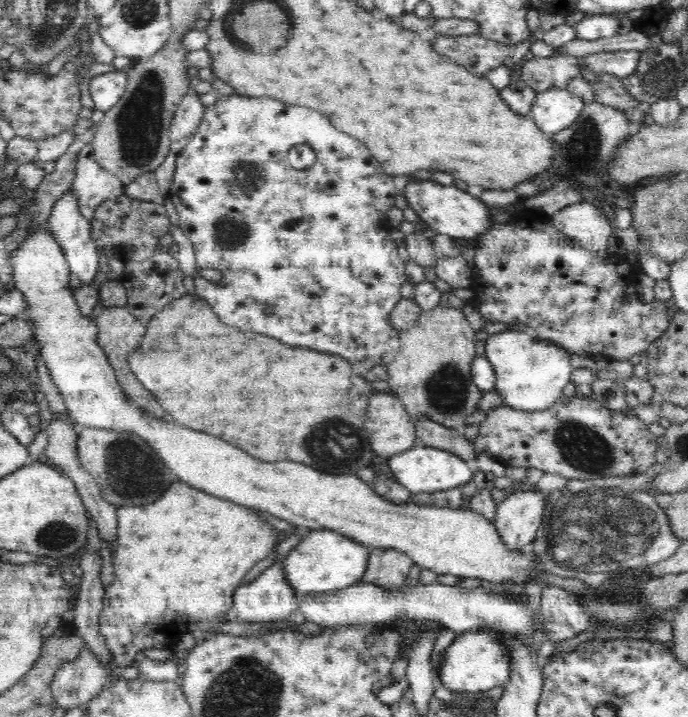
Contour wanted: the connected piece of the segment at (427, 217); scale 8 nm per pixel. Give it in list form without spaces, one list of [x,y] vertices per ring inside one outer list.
[[[411,179],[407,182],[404,190],[407,206],[410,206],[418,215],[419,219],[428,225],[429,234],[446,234],[455,239],[467,241],[475,239],[472,248],[476,248],[478,238],[492,228],[495,220],[490,215],[490,206],[484,204],[479,198],[475,198],[466,191],[458,189],[456,185],[444,186],[430,180]]]

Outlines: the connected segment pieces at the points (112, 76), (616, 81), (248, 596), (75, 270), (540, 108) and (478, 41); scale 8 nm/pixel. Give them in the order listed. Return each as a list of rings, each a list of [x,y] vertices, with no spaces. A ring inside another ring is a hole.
[[[120,70],[98,74],[91,78],[90,95],[94,109],[106,113],[120,103],[128,85],[127,73]]]
[[[601,72],[597,74],[597,81],[592,84],[595,101],[629,113],[640,103],[629,97],[621,80],[622,77],[612,76],[611,74],[602,74]]]
[[[283,560],[276,561],[268,569],[265,569],[252,583],[238,586],[233,595],[233,608],[238,613],[239,623],[255,623],[287,620],[300,606],[300,602],[294,588],[288,585],[286,573],[284,573]]]
[[[68,189],[54,203],[46,229],[50,230],[56,244],[62,249],[71,273],[76,274],[82,284],[90,284],[95,279],[99,269],[100,260],[98,256],[100,255],[100,249],[91,238],[91,222],[86,221],[79,210],[76,193],[72,189]]]
[[[550,89],[537,94],[530,116],[542,132],[556,134],[572,126],[584,106],[584,101],[567,89]]]
[[[436,35],[434,50],[456,64],[462,64],[476,76],[484,77],[492,68],[505,65],[513,56],[513,47],[480,35]]]

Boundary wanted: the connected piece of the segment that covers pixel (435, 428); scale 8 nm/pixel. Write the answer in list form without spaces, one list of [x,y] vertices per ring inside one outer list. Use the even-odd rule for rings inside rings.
[[[418,420],[415,422],[415,433],[424,446],[440,448],[446,452],[453,452],[462,460],[470,462],[474,466],[474,460],[478,454],[473,443],[461,435],[455,429],[438,424],[433,420]]]

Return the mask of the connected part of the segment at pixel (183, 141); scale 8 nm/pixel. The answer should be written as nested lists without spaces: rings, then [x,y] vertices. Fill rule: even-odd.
[[[191,91],[184,96],[184,100],[178,104],[169,130],[172,152],[177,154],[188,145],[198,126],[202,124],[206,108],[207,106],[200,102],[200,95],[197,93]]]

